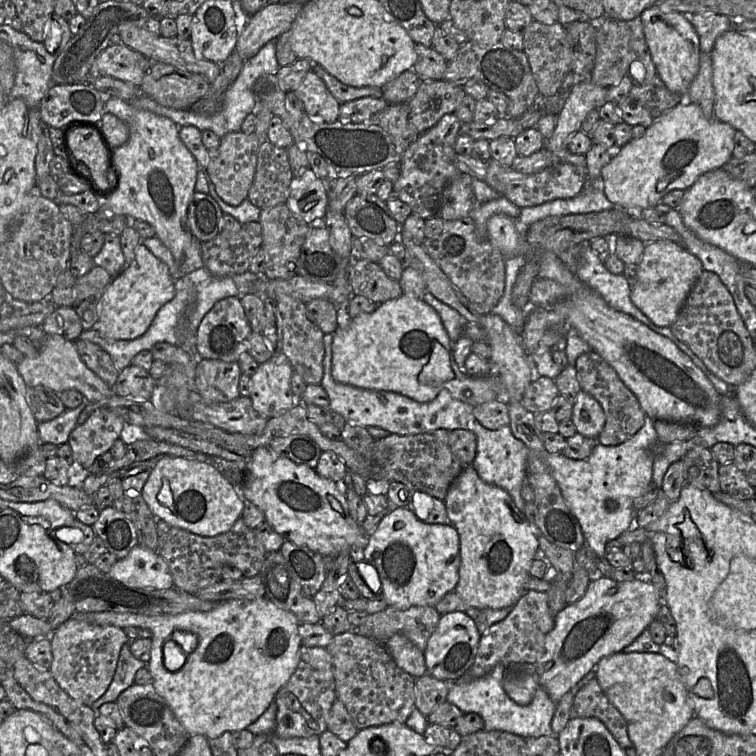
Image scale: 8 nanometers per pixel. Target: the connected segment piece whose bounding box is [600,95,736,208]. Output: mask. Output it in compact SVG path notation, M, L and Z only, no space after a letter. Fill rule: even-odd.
M683 95L682 103L676 105L671 110L656 119L646 129L645 133L639 139L630 140L627 144L622 146L619 152L611 158L610 162L602 168L600 177L603 180L604 194L610 202L615 204L616 206L621 206L622 208L654 207L654 205L657 204L658 201L663 198L668 192L672 190L686 190L691 187L693 183L704 173L723 167L732 158L732 152L734 148L733 139L735 132L736 129L730 124L724 123L718 119L714 121L708 120L704 116L701 108L697 104L690 102L688 95Z

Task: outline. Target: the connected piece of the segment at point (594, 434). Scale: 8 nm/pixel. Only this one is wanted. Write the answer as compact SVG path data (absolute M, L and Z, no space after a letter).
M580 390L572 406L570 419L578 434L597 439L605 424L605 413L599 402L590 394Z

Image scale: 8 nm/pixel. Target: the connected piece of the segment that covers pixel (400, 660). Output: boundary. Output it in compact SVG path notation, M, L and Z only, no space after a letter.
M395 634L391 636L384 647L396 665L415 679L427 674L423 652L404 635Z

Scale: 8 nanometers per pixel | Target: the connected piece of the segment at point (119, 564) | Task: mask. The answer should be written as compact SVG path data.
M141 546L134 547L123 559L118 559L108 575L132 588L166 590L174 587L169 567L156 552Z

